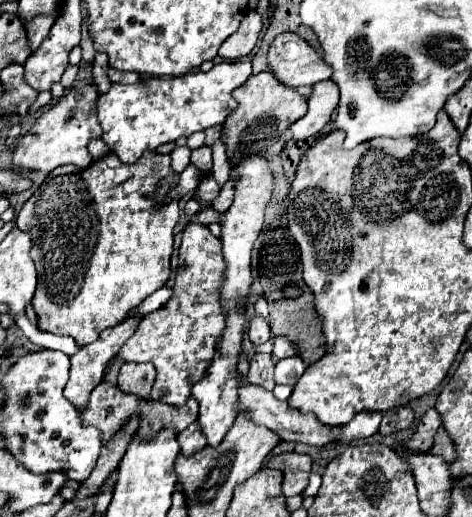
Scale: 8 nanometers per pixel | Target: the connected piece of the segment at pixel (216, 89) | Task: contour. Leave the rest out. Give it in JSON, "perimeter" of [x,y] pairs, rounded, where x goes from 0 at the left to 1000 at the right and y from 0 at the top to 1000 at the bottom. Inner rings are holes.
{"perimeter":[[[468,118],[439,141],[413,137],[358,153],[303,149],[282,164],[235,161],[231,176],[206,191],[206,230],[218,250],[214,269],[261,315],[286,315],[307,292],[328,292],[345,277],[468,242],[502,203],[489,176],[511,168],[528,145],[532,122]]]}

